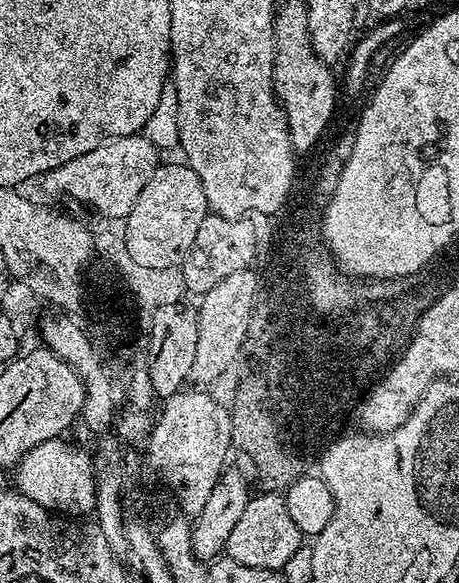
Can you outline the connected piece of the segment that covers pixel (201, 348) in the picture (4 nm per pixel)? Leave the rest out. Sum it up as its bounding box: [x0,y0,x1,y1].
[188,270,259,386]

